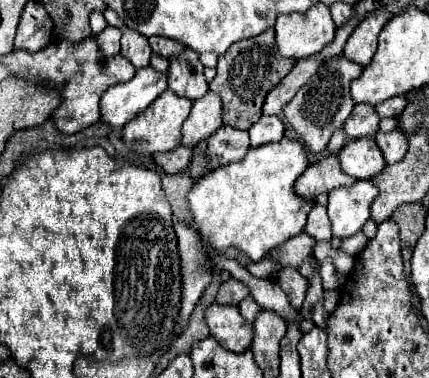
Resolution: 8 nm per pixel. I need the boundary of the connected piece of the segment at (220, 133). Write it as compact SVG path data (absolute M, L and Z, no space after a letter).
M222 126L210 138L206 138L194 148L192 162L188 166L188 176L196 180L204 176L204 172L208 170L216 170L218 166L230 162L240 162L248 152L248 148L250 148L250 140L246 130Z

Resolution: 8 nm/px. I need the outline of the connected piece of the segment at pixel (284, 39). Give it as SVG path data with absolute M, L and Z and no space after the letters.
M316 4L306 14L280 14L274 30L278 52L286 58L300 60L318 54L326 44L330 44L336 24L332 22L330 8Z

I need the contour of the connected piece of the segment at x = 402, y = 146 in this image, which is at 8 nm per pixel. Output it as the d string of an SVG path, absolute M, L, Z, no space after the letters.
M392 130L392 132L376 132L374 134L376 144L382 150L384 162L386 164L394 164L400 162L408 150L408 140L404 138L404 132L400 130Z

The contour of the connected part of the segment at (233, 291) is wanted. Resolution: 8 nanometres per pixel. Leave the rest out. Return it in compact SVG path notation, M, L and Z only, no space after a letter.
M230 278L228 282L220 284L216 302L220 302L220 304L240 304L240 300L244 300L248 294L250 294L250 290L244 282Z

